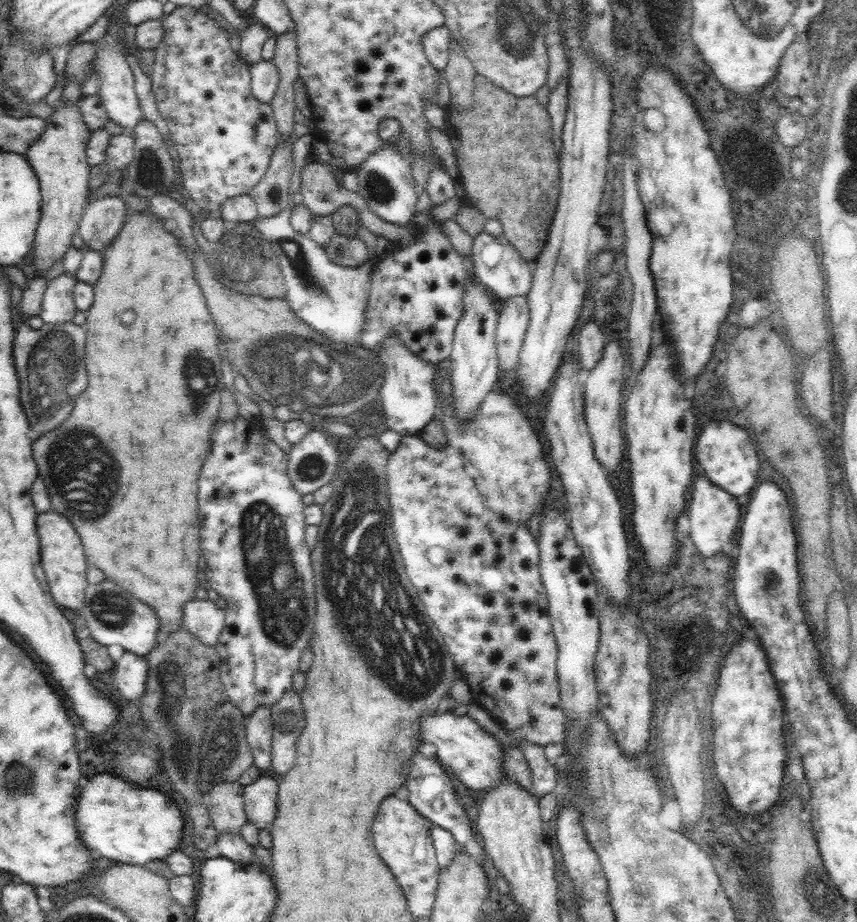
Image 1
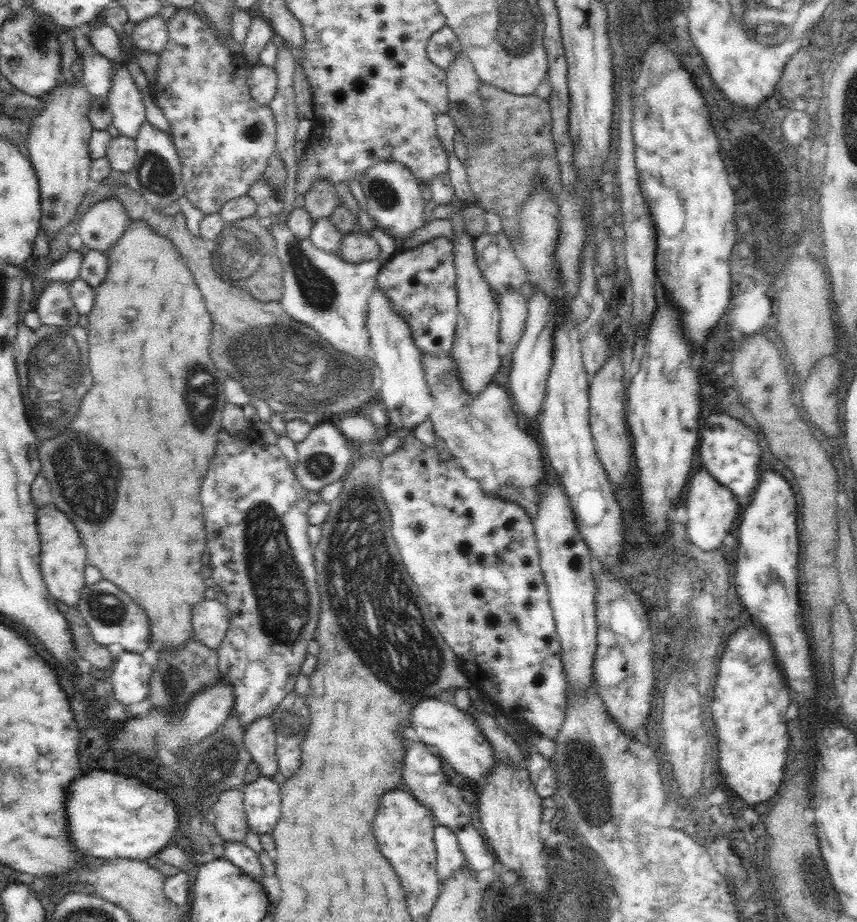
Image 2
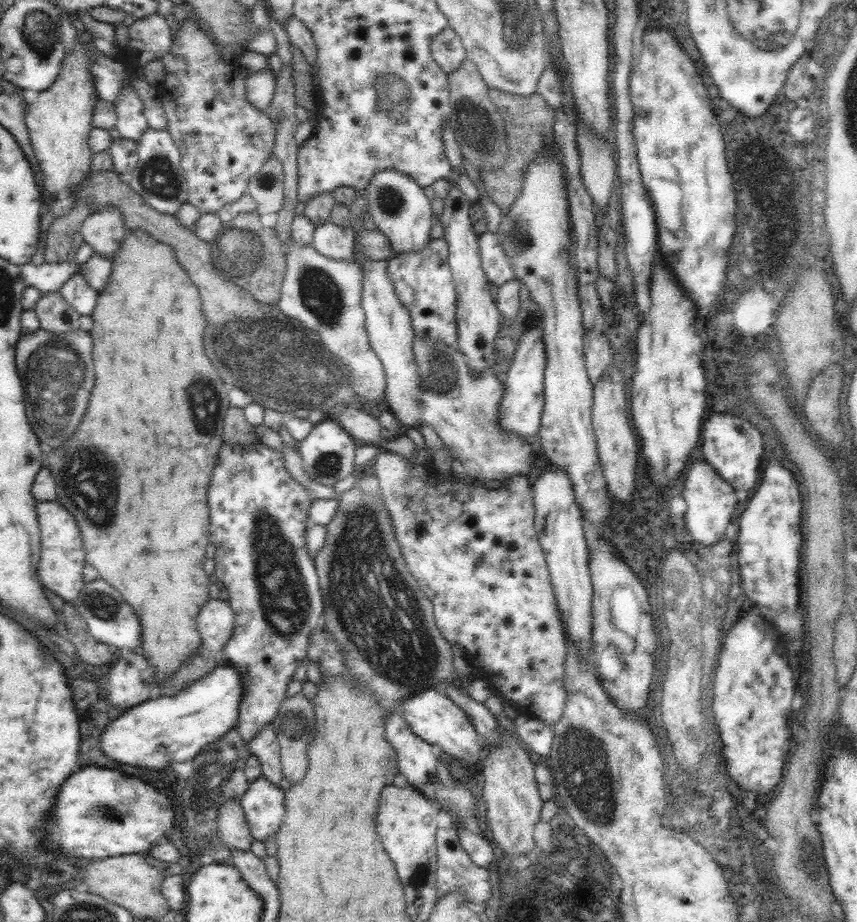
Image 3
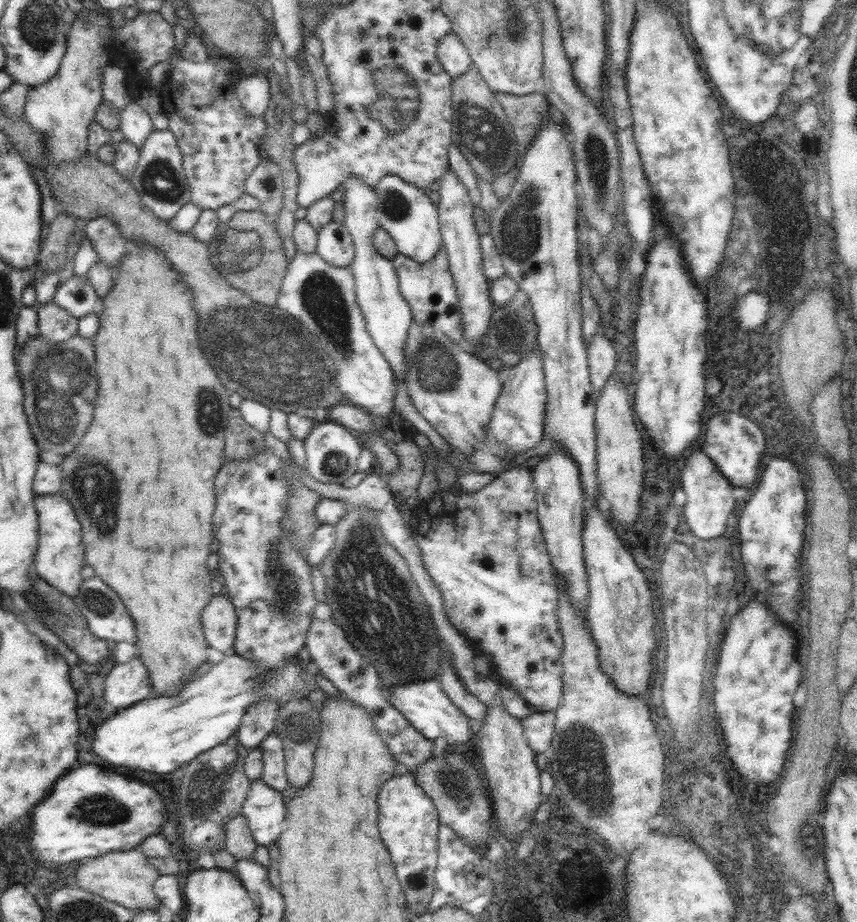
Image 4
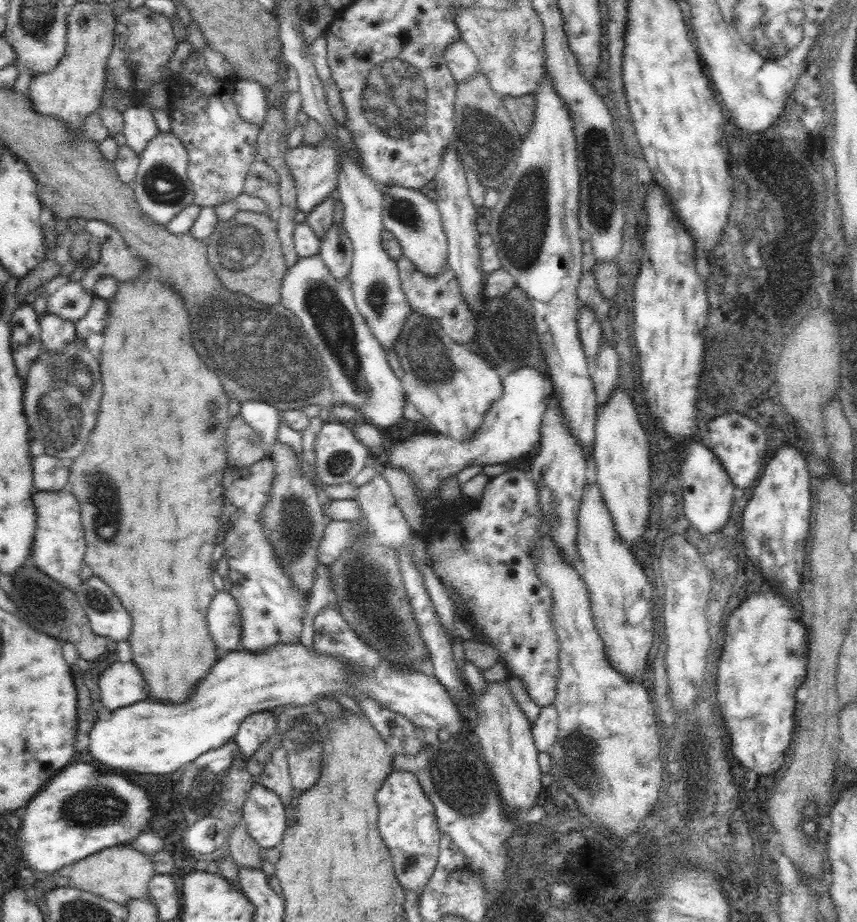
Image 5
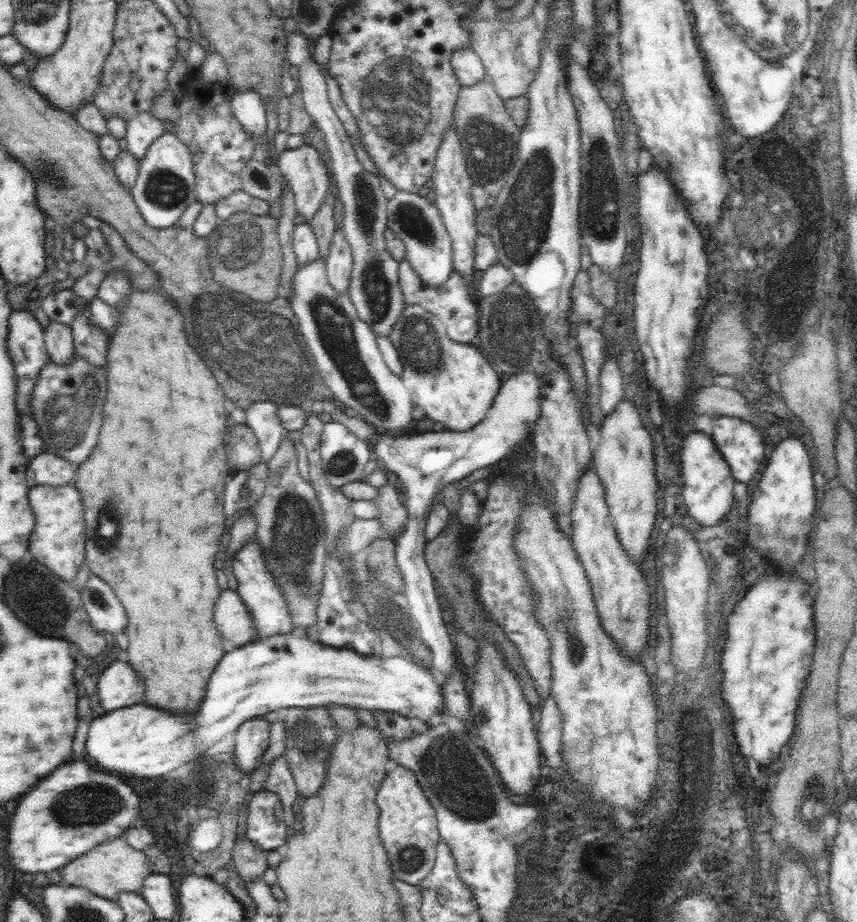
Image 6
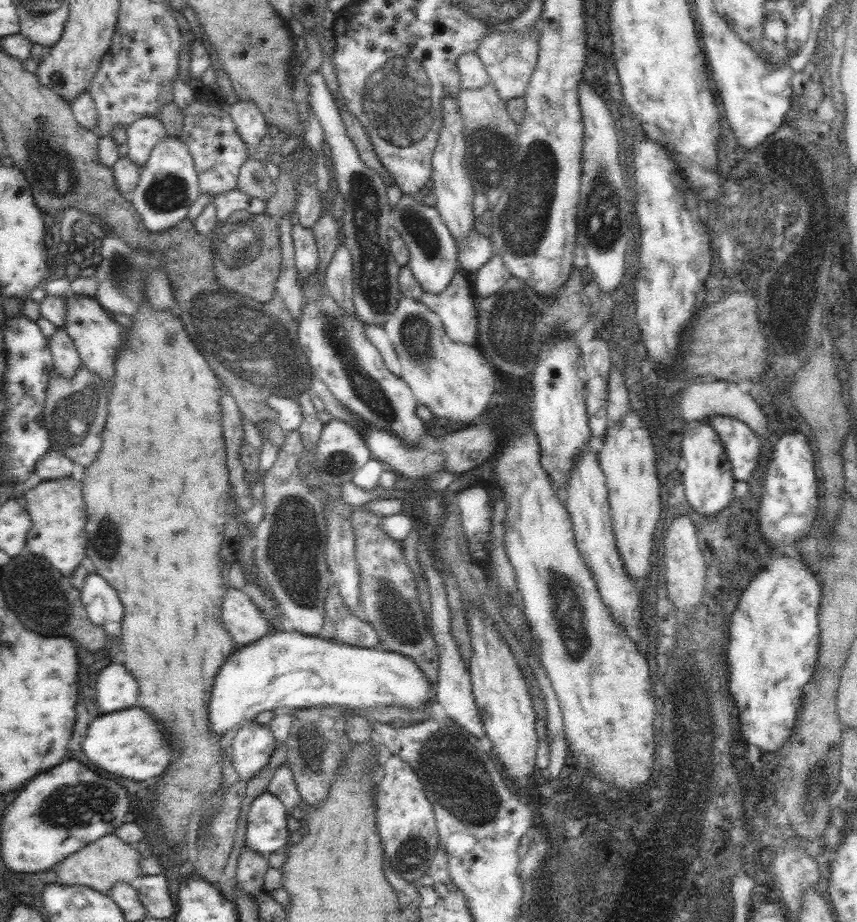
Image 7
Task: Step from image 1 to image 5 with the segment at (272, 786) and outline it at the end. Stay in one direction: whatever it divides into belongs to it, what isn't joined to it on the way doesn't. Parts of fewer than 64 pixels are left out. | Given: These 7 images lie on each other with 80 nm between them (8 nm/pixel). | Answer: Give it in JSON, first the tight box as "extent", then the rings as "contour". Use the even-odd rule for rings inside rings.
{"extent":[243,781,289,849],"contour":[[[256,781],[243,804],[243,822],[250,836],[264,849],[280,847],[289,810],[282,799]]]}

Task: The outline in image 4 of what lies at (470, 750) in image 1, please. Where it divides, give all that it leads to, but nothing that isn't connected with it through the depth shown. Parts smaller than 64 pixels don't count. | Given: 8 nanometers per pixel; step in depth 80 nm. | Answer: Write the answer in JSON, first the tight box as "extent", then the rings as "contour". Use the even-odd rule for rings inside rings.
{"extent":[384,678,473,746],"contour":[[[437,678],[405,682],[405,684],[396,684],[391,688],[384,686],[384,690],[386,690],[386,698],[390,704],[393,704],[394,708],[397,708],[426,738],[433,741],[442,736],[450,746],[462,744],[471,746],[469,742],[473,734],[468,723],[470,718],[448,698]]]}

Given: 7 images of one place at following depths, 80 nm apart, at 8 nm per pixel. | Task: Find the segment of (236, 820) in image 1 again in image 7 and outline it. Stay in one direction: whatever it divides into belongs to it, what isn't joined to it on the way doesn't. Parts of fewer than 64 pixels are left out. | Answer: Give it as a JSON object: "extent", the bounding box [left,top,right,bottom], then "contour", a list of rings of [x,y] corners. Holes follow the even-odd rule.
{"extent":[235,846,270,894],"contour":[[[244,846],[237,860],[235,877],[237,883],[246,892],[256,894],[264,890],[265,874],[270,868],[268,857],[253,851],[250,847]]]}

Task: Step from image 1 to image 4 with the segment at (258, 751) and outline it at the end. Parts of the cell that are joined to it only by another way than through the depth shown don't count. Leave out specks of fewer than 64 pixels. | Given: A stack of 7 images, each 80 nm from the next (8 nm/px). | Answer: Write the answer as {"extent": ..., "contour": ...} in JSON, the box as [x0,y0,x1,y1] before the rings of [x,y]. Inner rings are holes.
{"extent":[258,730,289,792],"contour":[[[275,730],[268,734],[266,740],[258,747],[263,754],[263,771],[260,779],[277,791],[284,792],[289,784],[285,773],[285,754],[283,743]]]}

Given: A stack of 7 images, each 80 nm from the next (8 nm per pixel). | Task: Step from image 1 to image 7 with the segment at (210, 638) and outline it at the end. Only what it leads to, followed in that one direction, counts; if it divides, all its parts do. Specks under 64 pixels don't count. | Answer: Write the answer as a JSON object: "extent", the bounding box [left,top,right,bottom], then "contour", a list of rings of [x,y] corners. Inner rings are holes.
{"extent":[221,587,272,649],"contour":[[[228,587],[224,604],[222,604],[221,619],[228,633],[232,635],[236,649],[244,648],[272,632],[262,611],[252,603],[252,599],[248,597],[244,589]]]}

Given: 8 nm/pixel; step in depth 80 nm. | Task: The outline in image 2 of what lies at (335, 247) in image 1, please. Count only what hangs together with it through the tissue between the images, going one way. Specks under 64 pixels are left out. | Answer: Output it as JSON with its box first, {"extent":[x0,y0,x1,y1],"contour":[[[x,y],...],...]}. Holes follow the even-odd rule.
{"extent":[340,231,380,264],"contour":[[[361,231],[344,234],[340,243],[340,259],[352,264],[359,264],[377,259],[380,247],[373,237],[366,236]]]}

